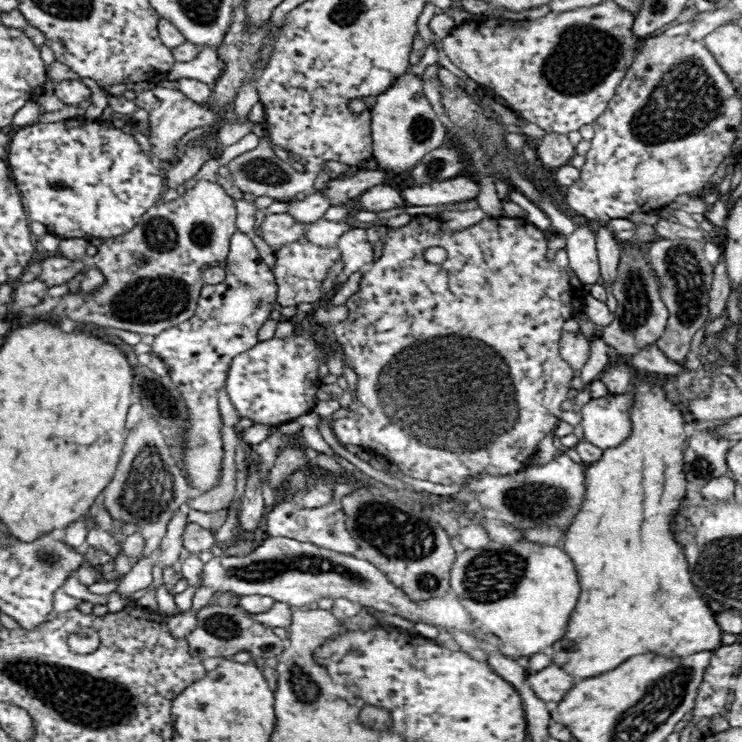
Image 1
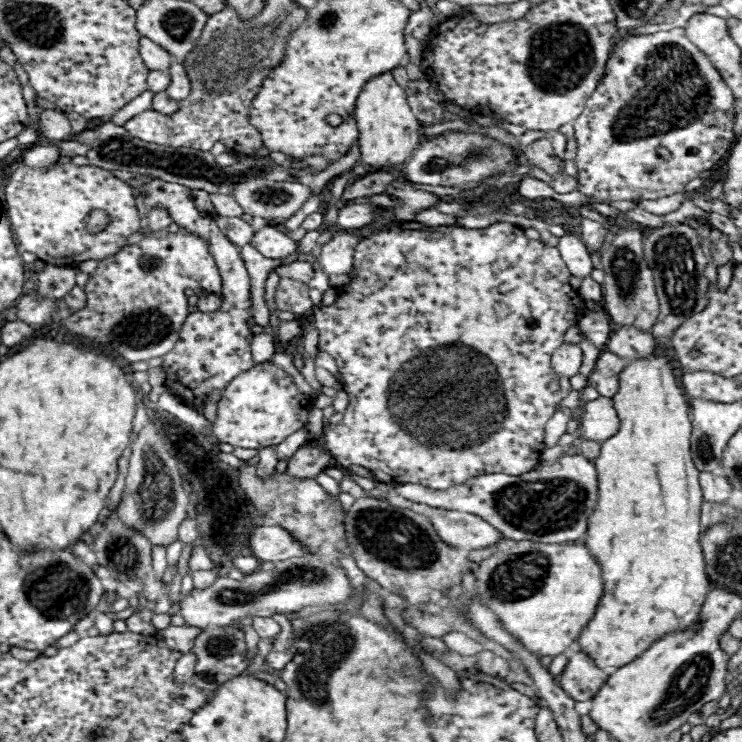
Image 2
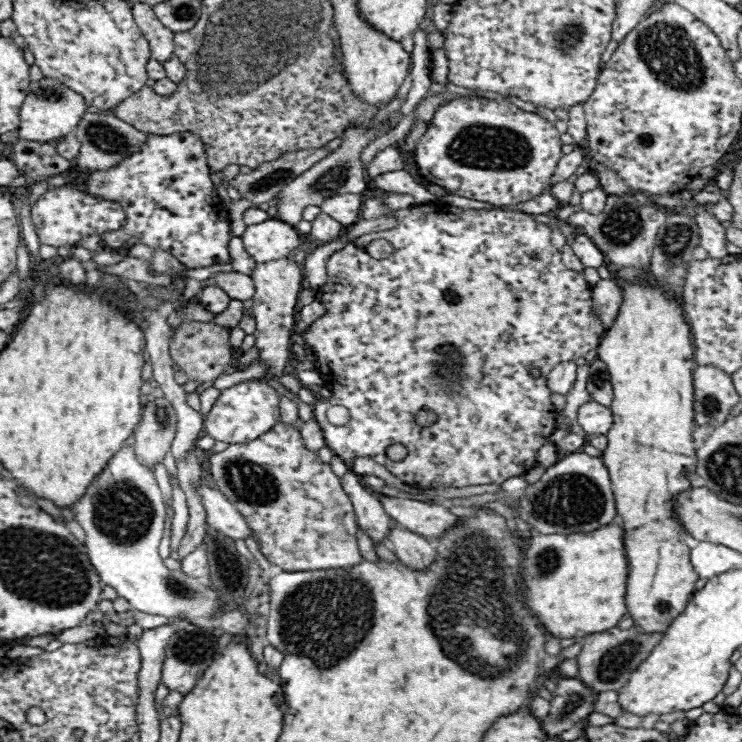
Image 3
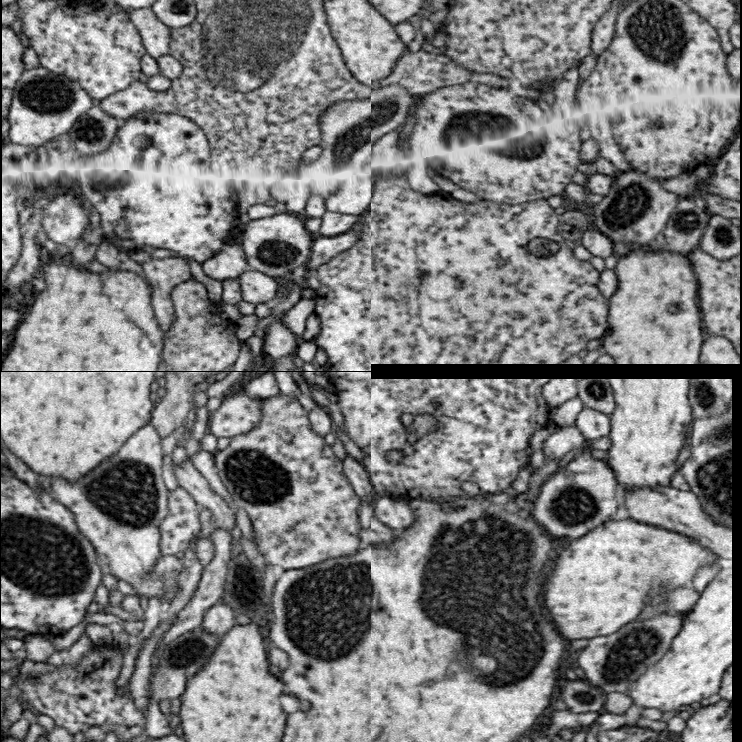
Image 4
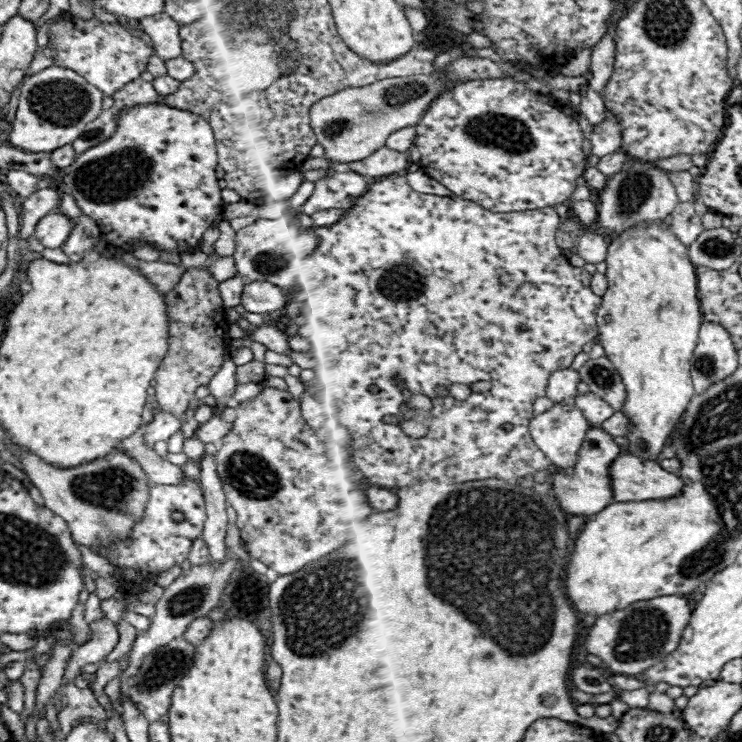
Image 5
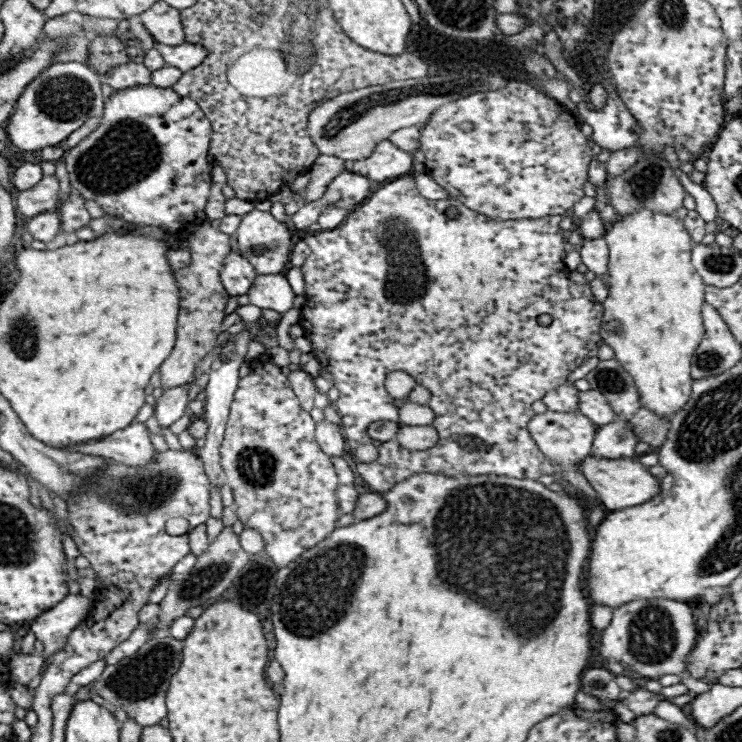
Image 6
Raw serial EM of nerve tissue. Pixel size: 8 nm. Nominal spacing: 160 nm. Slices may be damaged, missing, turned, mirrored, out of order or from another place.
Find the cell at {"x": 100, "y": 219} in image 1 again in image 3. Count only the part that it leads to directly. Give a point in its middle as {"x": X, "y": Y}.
{"x": 63, "y": 216}

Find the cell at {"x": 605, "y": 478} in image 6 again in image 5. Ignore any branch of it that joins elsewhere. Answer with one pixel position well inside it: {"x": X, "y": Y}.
{"x": 632, "y": 479}

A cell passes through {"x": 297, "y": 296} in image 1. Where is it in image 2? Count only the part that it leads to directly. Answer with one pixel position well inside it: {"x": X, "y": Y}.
{"x": 291, "y": 296}

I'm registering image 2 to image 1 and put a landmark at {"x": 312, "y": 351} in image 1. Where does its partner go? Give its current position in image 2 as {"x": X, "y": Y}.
{"x": 307, "y": 370}

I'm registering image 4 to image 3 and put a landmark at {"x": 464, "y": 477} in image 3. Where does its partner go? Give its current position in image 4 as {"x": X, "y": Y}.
{"x": 461, "y": 484}

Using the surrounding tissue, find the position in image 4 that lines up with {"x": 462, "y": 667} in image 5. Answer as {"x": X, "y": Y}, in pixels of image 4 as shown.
{"x": 461, "y": 680}

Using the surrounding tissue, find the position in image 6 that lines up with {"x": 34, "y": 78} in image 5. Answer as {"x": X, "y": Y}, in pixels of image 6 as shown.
{"x": 32, "y": 72}

